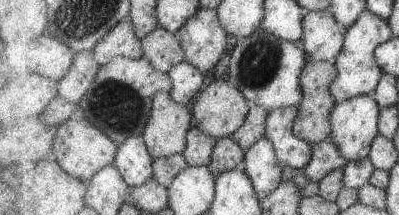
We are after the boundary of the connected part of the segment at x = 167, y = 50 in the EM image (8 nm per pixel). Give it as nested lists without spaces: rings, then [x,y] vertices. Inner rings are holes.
[[[161,26],[142,39],[142,44],[145,57],[163,74],[185,61],[180,39]]]

